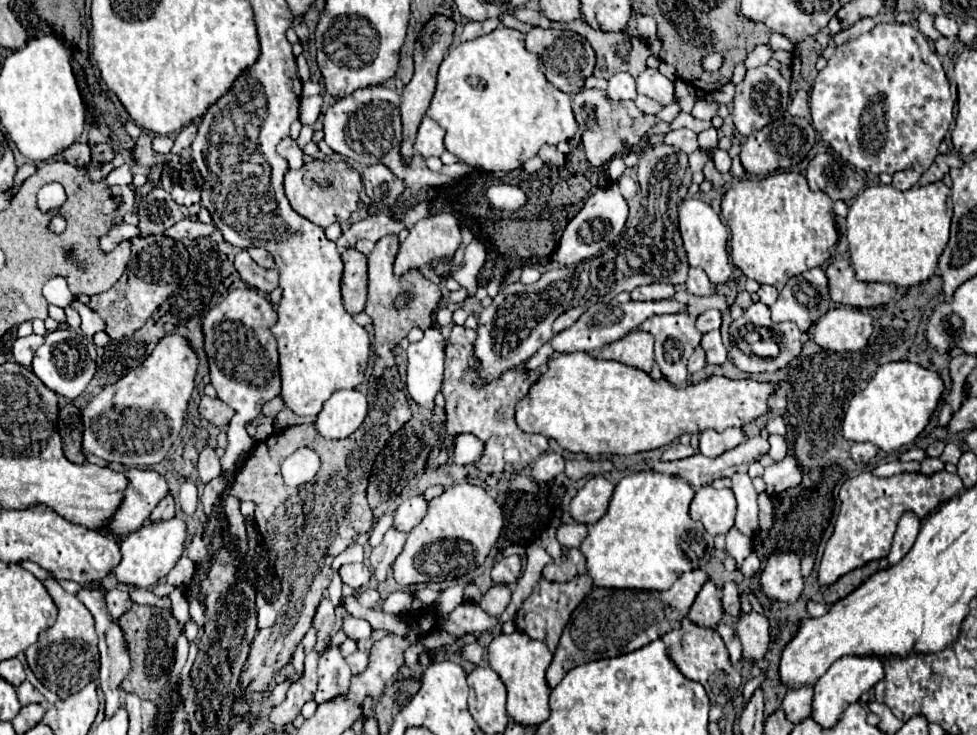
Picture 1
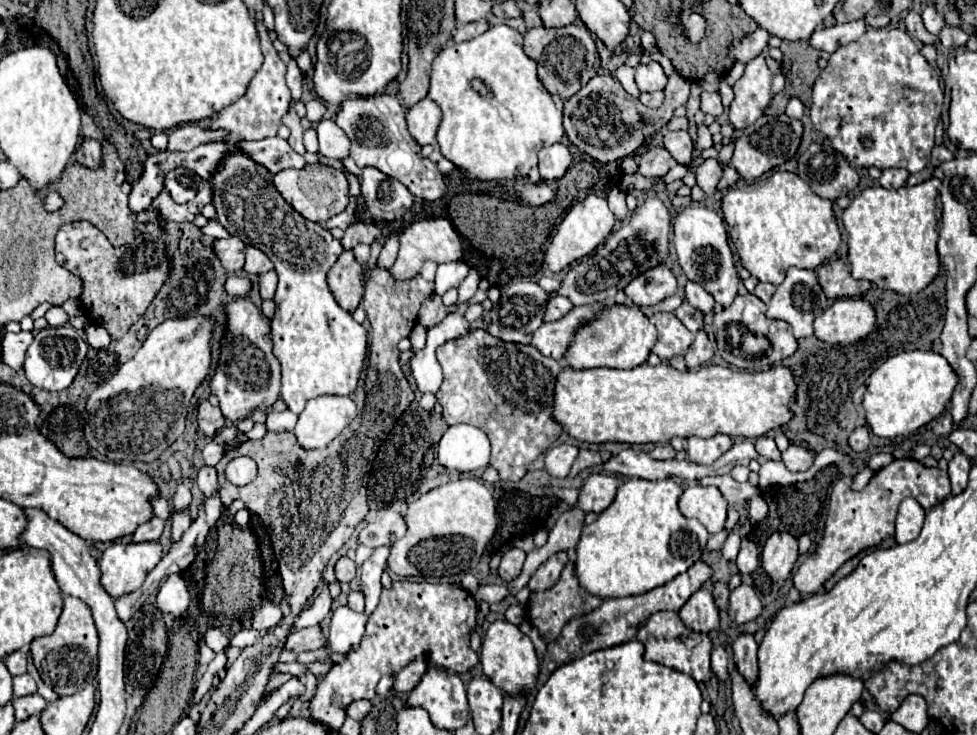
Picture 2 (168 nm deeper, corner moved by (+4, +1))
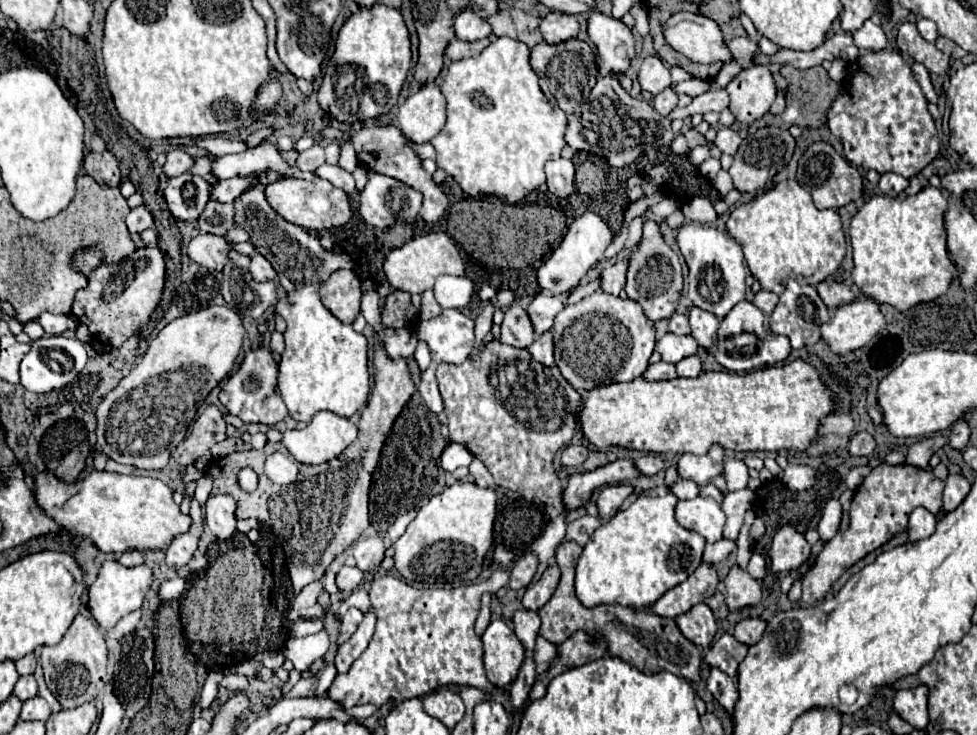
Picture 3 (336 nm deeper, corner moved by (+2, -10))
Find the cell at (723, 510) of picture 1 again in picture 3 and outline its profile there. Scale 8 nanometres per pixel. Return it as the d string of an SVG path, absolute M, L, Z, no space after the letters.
M696 497L690 501L678 501L676 521L682 527L700 533L708 543L716 543L722 539L726 515L712 497Z

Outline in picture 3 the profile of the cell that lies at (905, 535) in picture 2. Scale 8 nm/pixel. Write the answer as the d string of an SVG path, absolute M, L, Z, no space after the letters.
M918 507L910 513L910 521L908 521L908 541L920 541L924 537L930 537L936 529L936 517L934 517L934 525L932 525L932 513L924 507Z

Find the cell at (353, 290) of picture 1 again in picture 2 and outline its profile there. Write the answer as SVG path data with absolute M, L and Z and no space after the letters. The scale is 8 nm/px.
M346 250L338 262L328 270L328 288L336 302L346 310L354 312L364 296L362 266L354 260L354 254Z

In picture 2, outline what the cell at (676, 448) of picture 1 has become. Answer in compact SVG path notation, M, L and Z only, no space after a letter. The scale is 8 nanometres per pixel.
M662 444L662 446L656 446L656 448L650 452L650 456L652 456L654 460L672 460L672 458L676 456L676 452L674 452L674 448L672 448L670 444Z

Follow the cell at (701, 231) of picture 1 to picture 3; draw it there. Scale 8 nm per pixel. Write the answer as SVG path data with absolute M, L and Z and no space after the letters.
M684 223L678 229L678 247L684 255L684 261L688 265L688 297L692 303L700 309L706 309L714 313L718 319L724 319L730 309L744 299L744 279L746 279L746 267L744 267L744 255L740 245L726 233L704 225L704 223Z

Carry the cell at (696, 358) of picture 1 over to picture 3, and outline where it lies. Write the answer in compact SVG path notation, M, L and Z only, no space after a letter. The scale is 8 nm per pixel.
M656 363L656 365L650 365L648 371L644 373L644 379L650 379L650 381L660 381L660 379L676 379L676 367L672 363Z

